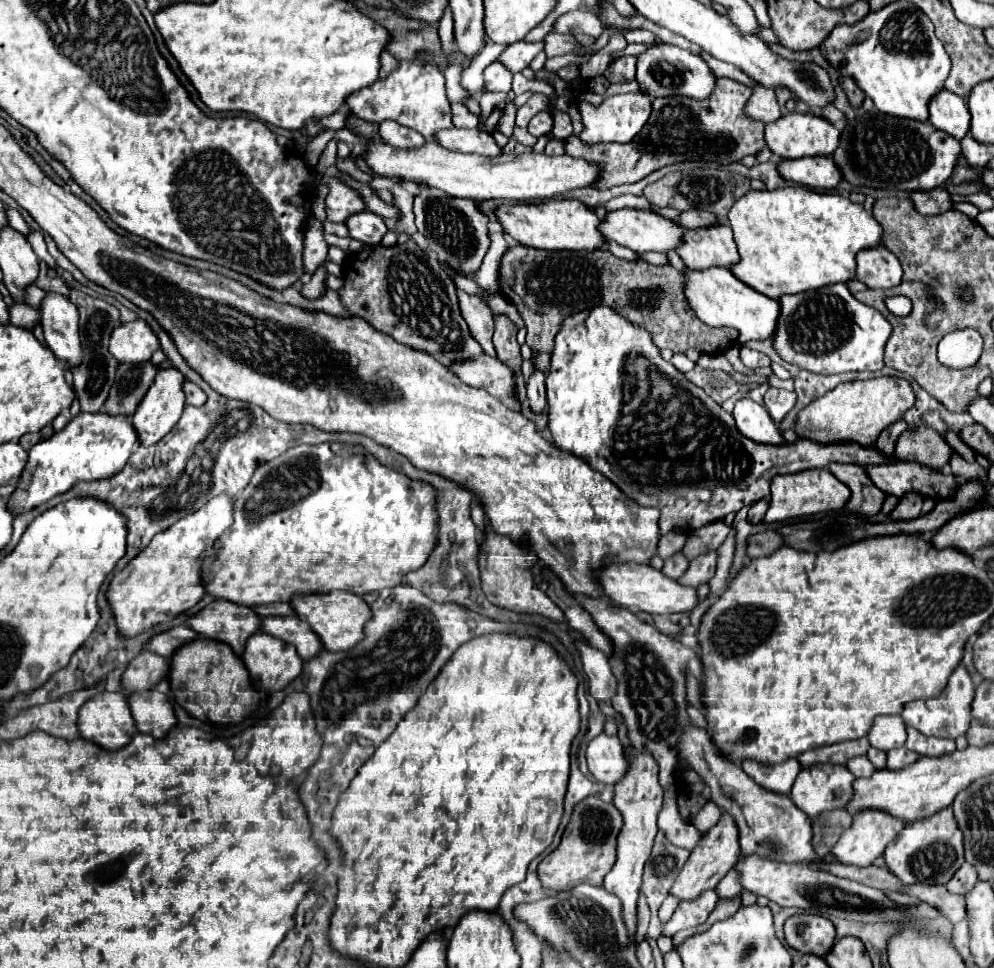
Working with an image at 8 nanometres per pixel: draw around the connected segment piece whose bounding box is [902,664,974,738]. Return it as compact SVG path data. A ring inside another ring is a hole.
M958 664L958 668L952 672L948 686L942 690L940 696L932 698L932 700L916 700L916 702L908 702L904 706L902 718L908 726L920 730L924 736L940 736L940 738L958 738L962 734L966 734L968 726L972 720L970 716L970 704L974 698L974 684L972 678L968 674L968 670Z

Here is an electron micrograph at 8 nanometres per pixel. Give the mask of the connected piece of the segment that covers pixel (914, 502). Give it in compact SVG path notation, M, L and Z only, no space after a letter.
M904 494L900 498L900 502L896 504L896 508L890 512L892 520L914 520L918 516L928 514L934 508L934 500L932 498L924 498L920 494Z

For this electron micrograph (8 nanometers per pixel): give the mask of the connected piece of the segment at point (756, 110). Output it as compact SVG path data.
M760 86L760 92L754 90L752 100L748 100L746 112L750 114L750 118L754 118L754 120L758 118L766 124L770 124L782 116L778 100L776 100L776 92L768 90L766 86Z

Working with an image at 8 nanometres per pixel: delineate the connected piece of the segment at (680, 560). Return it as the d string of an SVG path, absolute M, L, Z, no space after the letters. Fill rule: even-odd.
M676 552L674 556L670 556L668 560L664 560L664 568L662 568L662 574L668 576L668 578L680 578L684 572L688 570L688 560L682 552Z

